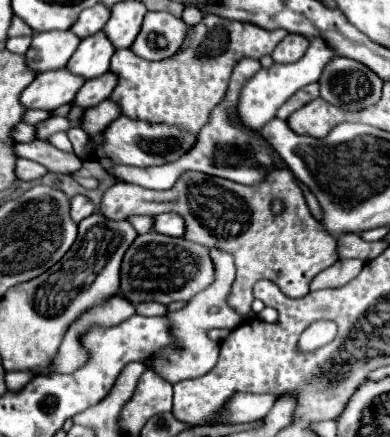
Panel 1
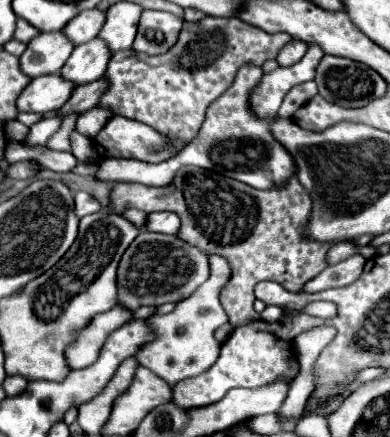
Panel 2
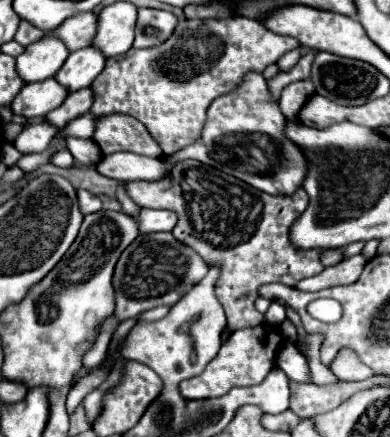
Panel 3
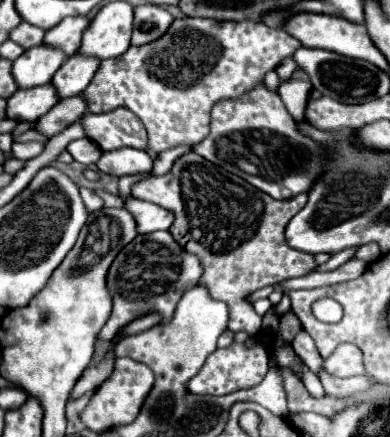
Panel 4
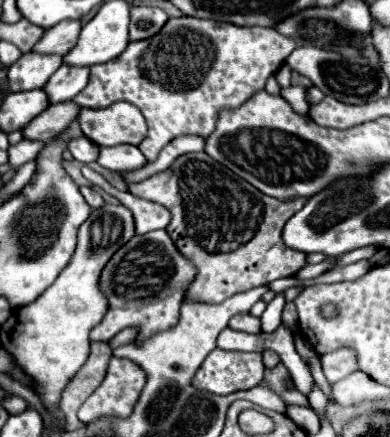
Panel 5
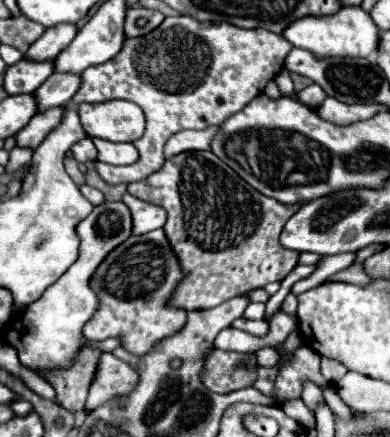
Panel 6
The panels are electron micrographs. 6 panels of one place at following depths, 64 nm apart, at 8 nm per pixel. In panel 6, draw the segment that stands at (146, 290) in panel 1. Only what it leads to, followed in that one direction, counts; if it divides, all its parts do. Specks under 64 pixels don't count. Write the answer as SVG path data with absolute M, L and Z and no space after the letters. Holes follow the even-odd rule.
M164 230L130 236L124 244L114 248L94 272L92 290L100 298L100 310L84 326L84 336L92 342L120 336L128 352L138 356L148 354L156 342L164 336L172 336L186 324L186 312L168 304L180 278L184 278L184 272Z

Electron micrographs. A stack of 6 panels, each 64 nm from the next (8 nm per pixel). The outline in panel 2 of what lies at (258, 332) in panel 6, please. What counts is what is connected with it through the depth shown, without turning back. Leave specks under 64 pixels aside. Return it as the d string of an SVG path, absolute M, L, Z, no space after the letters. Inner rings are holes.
M184 166L166 188L116 184L110 192L110 206L114 214L124 214L128 208L136 208L146 214L162 210L174 212L182 220L178 238L200 248L208 256L224 256L232 266L232 278L224 286L220 300L234 328L260 318L252 308L256 300L254 286L258 282L272 280L288 292L302 292L304 284L328 266L326 254L332 244L304 240L312 200L296 176L292 176L288 184L278 184L270 190L256 190L232 178L196 166Z

